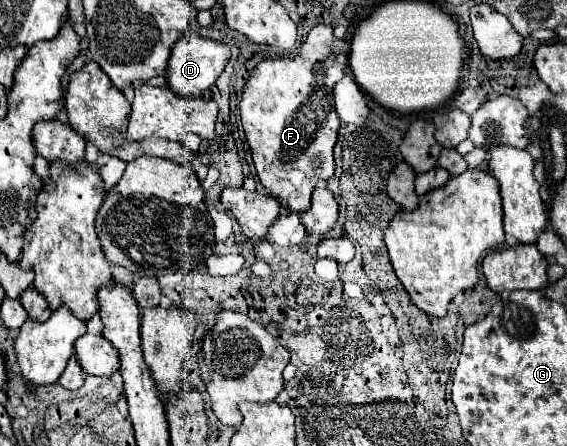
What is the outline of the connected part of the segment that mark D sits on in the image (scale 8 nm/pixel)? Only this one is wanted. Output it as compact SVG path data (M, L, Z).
M187 32L171 50L171 58L167 64L167 84L171 90L175 90L183 96L197 98L203 94L203 90L207 90L219 78L219 74L227 66L229 58L231 58L229 44Z

